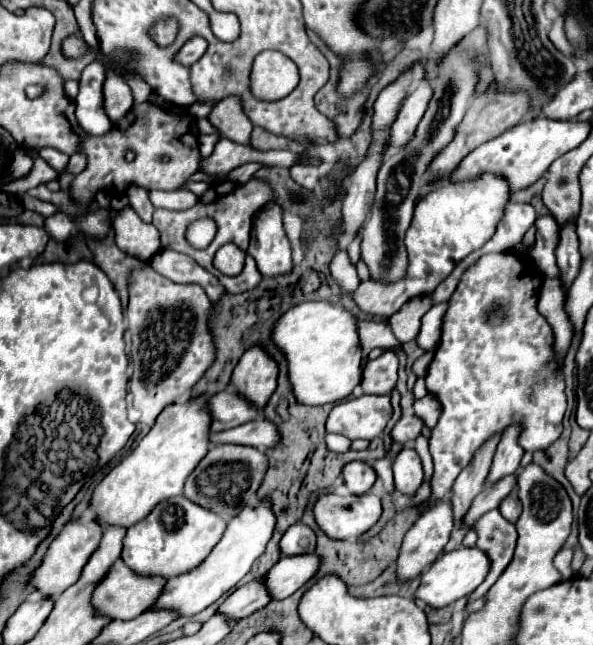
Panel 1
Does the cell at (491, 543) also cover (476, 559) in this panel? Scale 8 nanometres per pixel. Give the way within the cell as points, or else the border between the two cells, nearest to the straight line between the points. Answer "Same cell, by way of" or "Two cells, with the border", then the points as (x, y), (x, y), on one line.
Two cells, with the border (469, 596), (487, 580), (488, 573), (490, 572), (490, 557), (488, 557), (485, 551), (476, 546)

